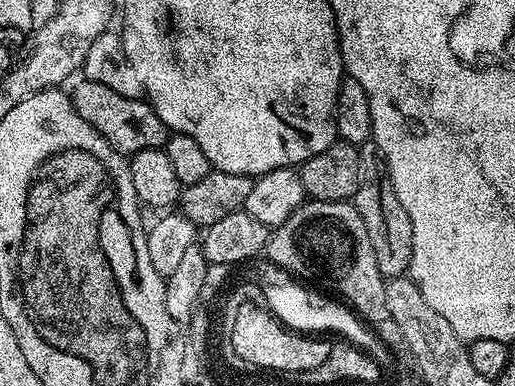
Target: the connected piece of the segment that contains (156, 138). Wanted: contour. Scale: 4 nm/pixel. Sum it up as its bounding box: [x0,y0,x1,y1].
[70,80,168,156]

